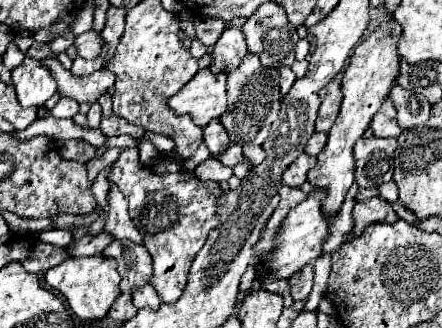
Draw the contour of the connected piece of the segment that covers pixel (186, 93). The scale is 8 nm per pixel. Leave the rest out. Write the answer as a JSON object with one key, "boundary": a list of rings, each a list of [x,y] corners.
{"boundary":[[[200,69],[178,93],[168,99],[178,115],[192,115],[194,123],[204,127],[210,119],[226,111],[226,73]]]}

